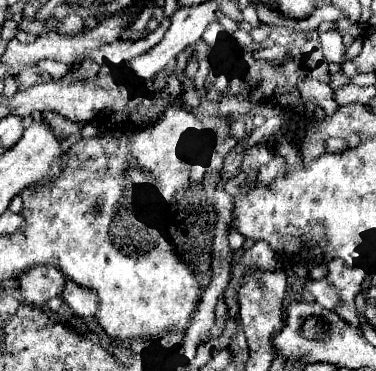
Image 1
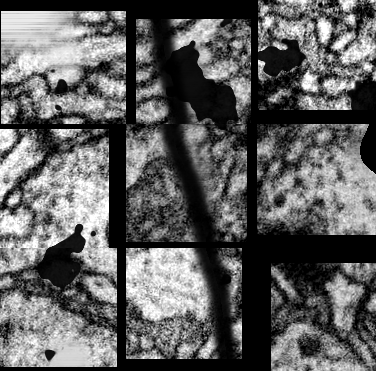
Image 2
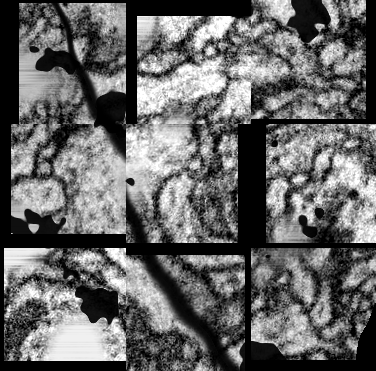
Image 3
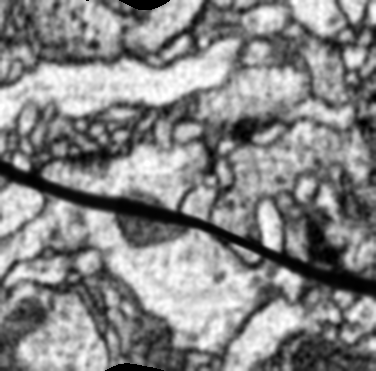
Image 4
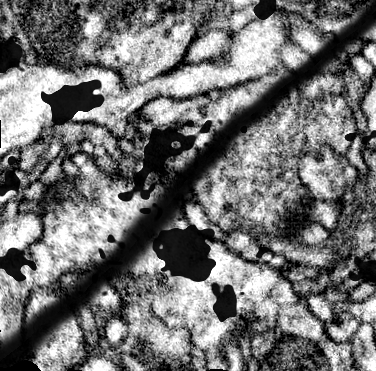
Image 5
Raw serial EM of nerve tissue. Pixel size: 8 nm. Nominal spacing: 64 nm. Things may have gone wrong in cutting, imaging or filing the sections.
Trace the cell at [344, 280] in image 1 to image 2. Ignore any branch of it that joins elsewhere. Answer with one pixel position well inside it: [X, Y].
[345, 297]

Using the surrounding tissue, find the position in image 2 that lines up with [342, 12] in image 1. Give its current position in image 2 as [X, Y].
[335, 0]

